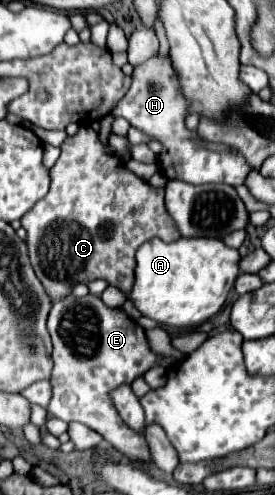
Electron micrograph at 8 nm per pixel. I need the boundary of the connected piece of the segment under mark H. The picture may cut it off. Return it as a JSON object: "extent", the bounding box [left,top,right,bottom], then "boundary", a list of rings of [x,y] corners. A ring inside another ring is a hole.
{"extent":[111,54,251,186],"boundary":[[[155,54],[147,62],[135,66],[133,70],[133,82],[127,94],[117,102],[111,116],[125,118],[133,128],[145,132],[147,136],[153,136],[157,142],[163,144],[161,162],[161,174],[167,176],[167,180],[183,180],[189,184],[227,184],[227,186],[243,186],[247,174],[251,172],[251,166],[247,164],[245,156],[231,148],[227,152],[215,152],[209,150],[205,144],[197,144],[201,136],[197,130],[189,130],[185,126],[185,118],[189,114],[189,100],[185,98],[177,72],[169,60],[169,56],[161,58],[161,54]]]}

